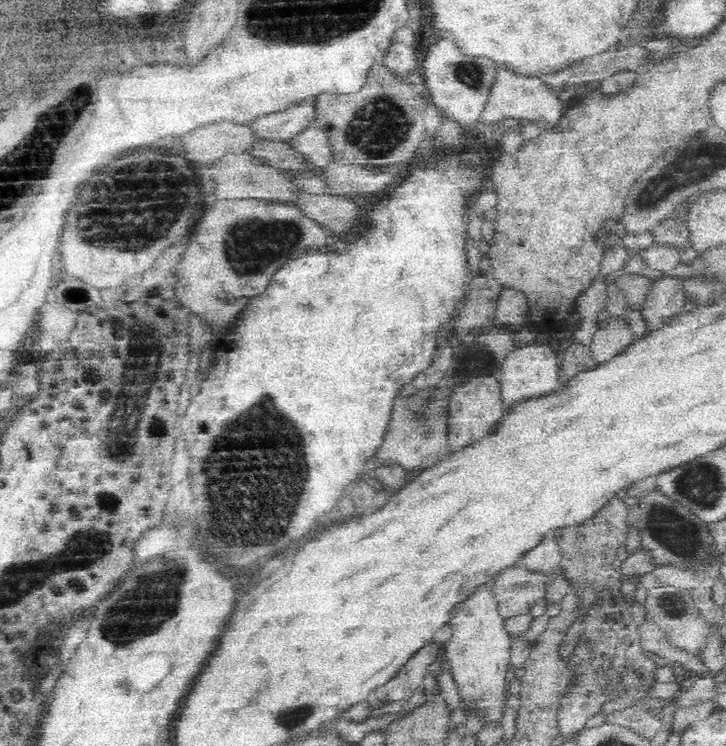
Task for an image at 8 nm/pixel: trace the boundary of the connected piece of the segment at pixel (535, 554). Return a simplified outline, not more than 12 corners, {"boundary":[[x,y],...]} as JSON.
{"boundary":[[555,536],[525,552],[518,564],[552,575],[561,564]]}

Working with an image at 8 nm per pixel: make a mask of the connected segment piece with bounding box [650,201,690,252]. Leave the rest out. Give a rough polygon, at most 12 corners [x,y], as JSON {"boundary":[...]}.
{"boundary":[[685,201],[650,232],[660,244],[690,247]]}

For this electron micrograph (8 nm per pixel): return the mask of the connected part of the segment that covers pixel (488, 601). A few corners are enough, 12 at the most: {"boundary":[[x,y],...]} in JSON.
{"boundary":[[491,582],[456,605],[445,668],[464,714],[502,720],[511,635]]}

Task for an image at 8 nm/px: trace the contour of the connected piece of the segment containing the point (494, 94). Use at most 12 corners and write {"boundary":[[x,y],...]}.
{"boundary":[[496,66],[482,124],[560,120],[566,104],[540,77]]}

